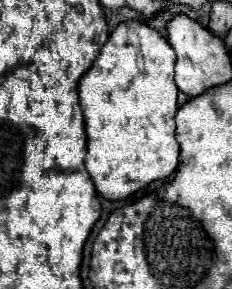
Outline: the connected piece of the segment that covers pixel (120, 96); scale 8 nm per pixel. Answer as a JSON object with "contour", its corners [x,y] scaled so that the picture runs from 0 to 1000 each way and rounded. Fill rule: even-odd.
{"contour":[[[599,73],[522,80],[444,156],[401,232],[341,280],[366,398],[366,578],[461,696],[582,675],[659,626],[737,612],[772,571],[754,488],[754,176],[668,100]]]}

